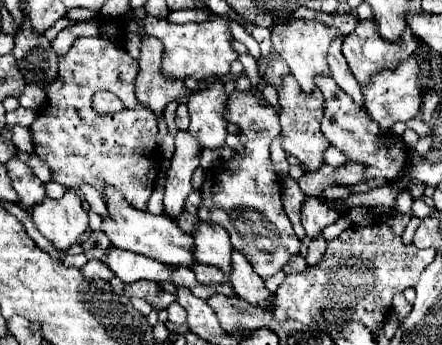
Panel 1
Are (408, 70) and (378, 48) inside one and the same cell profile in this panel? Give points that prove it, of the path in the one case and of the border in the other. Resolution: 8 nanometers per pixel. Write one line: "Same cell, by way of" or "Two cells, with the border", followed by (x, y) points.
Two cells, with the border (361, 85), (370, 83), (371, 77), (374, 74), (379, 74), (383, 71), (394, 71), (395, 67), (398, 67), (399, 64)

